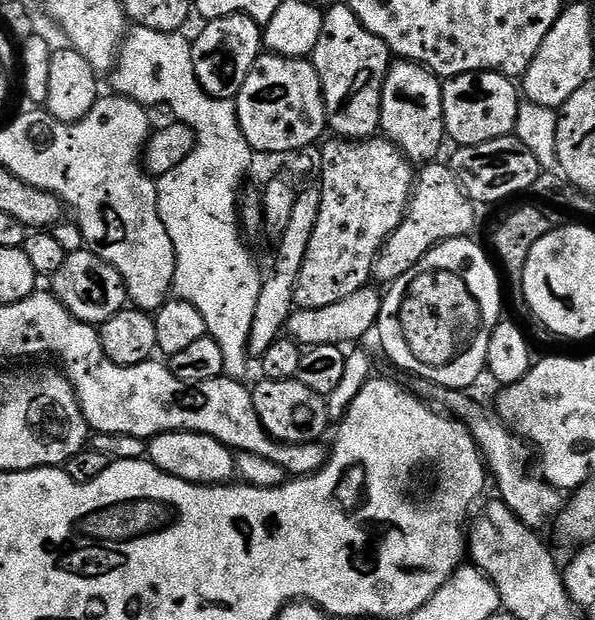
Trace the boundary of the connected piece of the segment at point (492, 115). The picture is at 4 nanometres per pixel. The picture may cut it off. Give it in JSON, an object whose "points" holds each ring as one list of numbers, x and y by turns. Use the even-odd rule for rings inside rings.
{"points":[[467,72,461,76,451,77,443,85,444,97,442,106,444,107,444,131,449,141,457,140,455,143,460,146,469,144,481,144,490,142,494,138,513,135,516,131,516,119,518,110,522,103,521,93,518,91,509,77,500,72]]}

